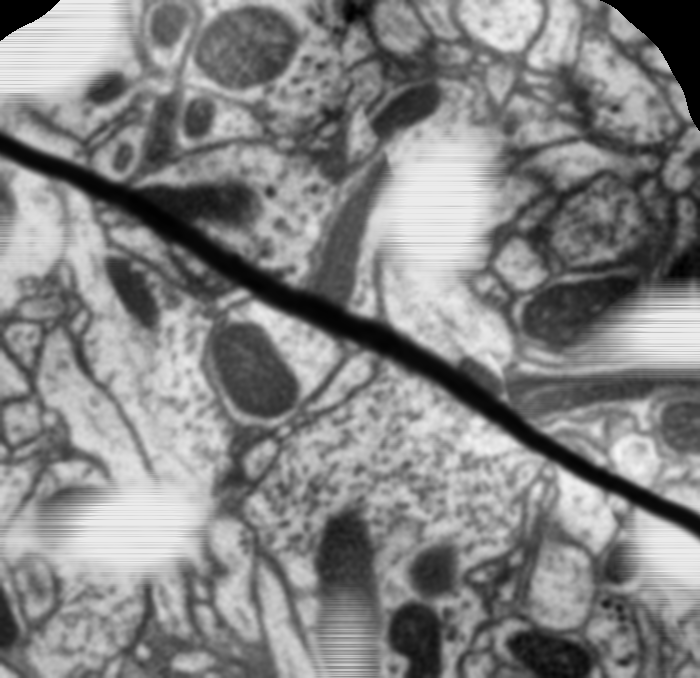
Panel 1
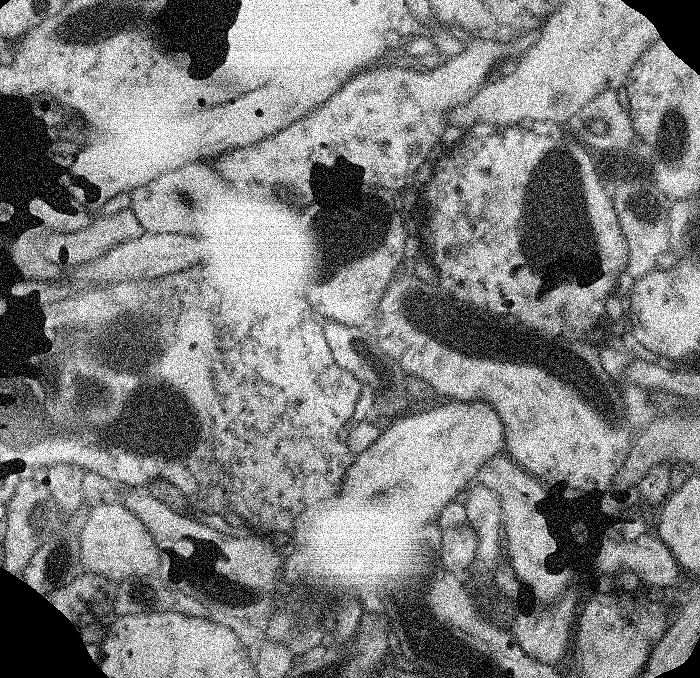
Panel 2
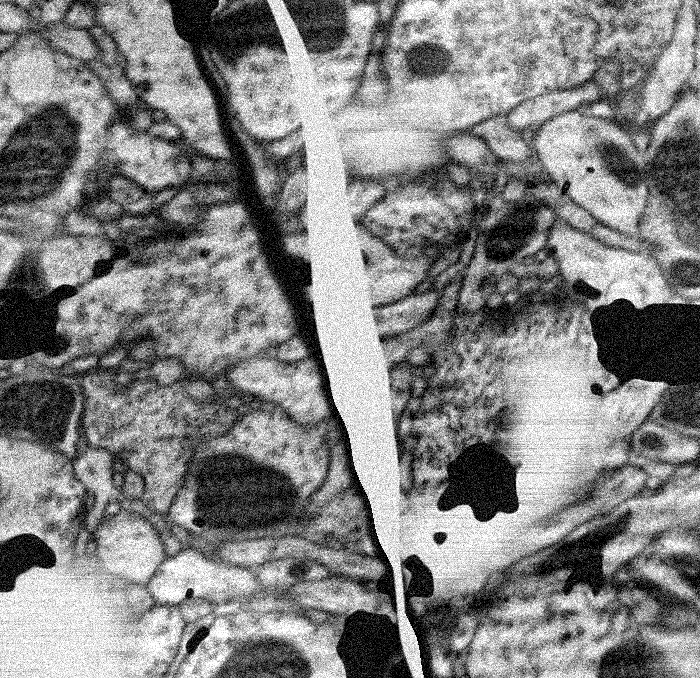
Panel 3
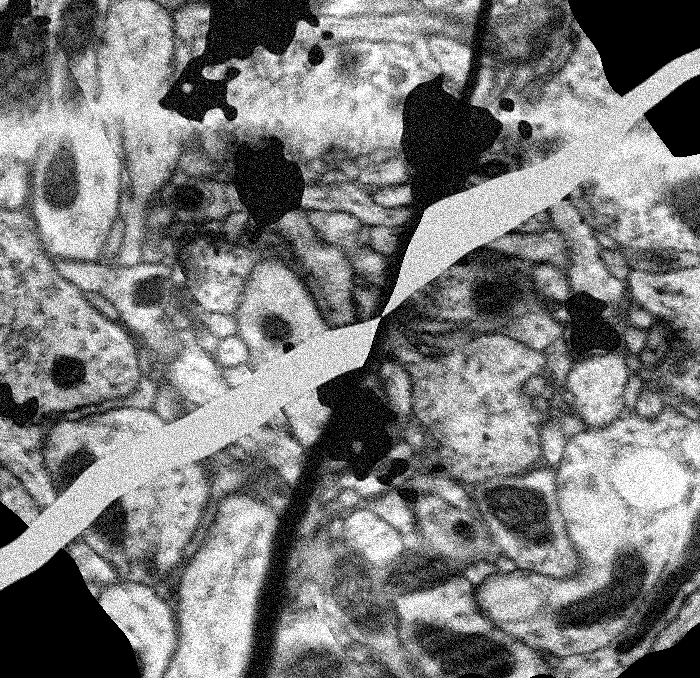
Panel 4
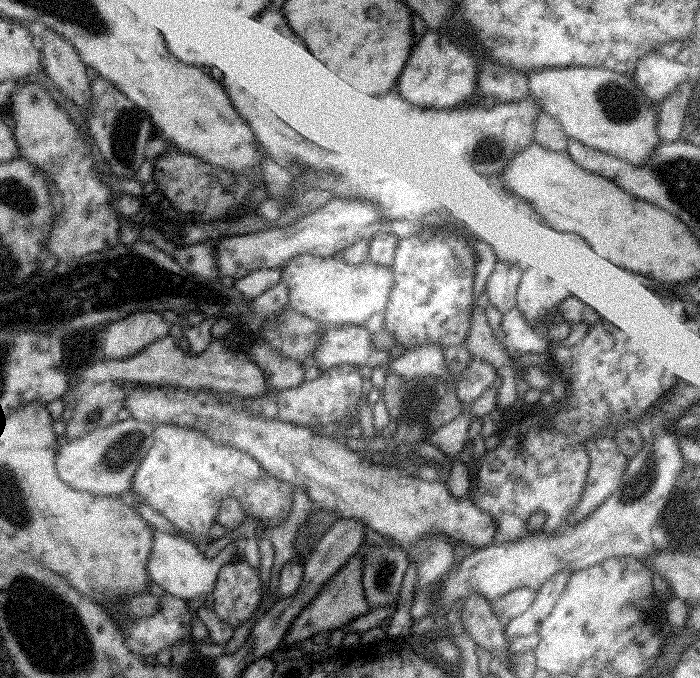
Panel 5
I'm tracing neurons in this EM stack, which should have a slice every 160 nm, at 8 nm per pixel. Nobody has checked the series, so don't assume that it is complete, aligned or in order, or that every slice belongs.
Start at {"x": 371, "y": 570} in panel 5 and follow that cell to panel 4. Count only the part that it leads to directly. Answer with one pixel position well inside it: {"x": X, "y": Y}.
{"x": 495, "y": 171}

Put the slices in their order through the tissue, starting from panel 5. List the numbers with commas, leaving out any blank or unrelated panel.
5, 4, 3, 1, 2

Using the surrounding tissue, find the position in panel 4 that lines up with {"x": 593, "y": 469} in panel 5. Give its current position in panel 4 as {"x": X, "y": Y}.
{"x": 336, "y": 43}

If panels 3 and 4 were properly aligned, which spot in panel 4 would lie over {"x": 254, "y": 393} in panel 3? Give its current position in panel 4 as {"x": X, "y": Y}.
{"x": 405, "y": 342}

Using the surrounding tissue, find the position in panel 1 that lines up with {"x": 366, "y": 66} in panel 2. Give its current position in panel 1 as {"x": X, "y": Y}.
{"x": 80, "y": 358}

